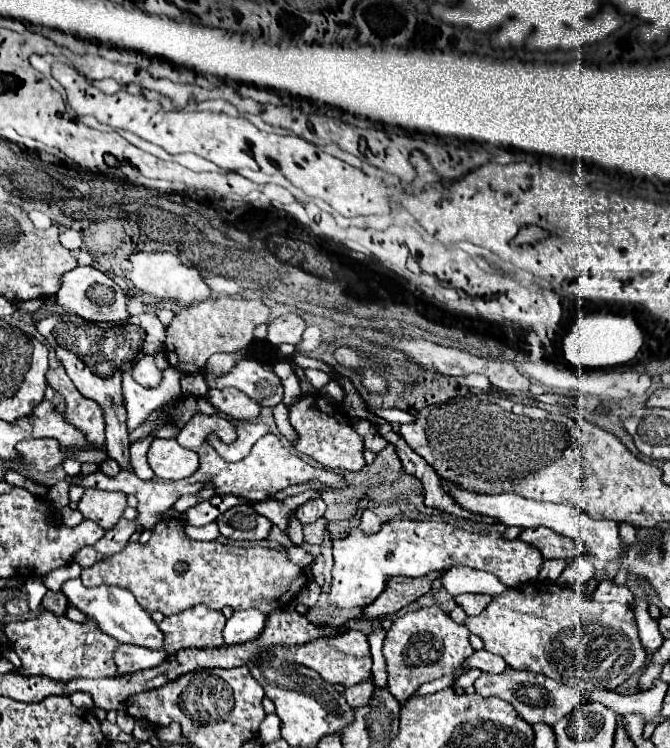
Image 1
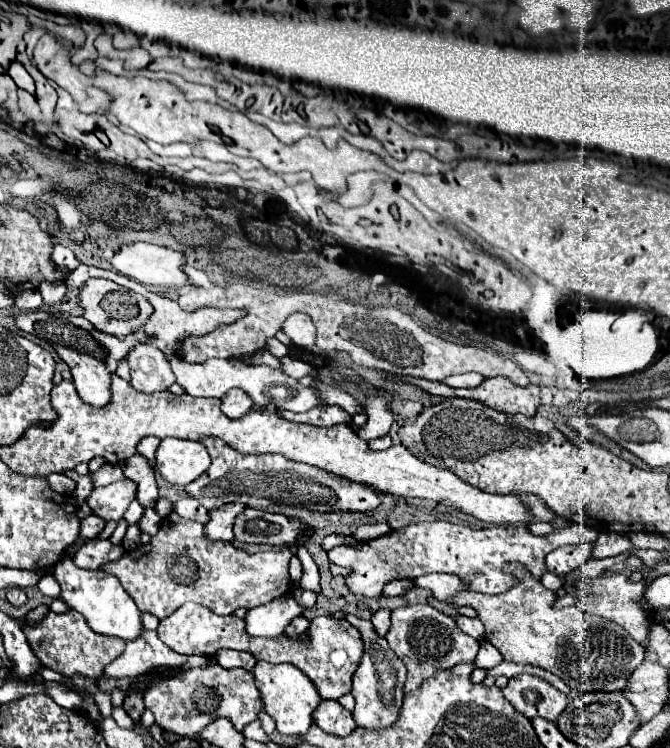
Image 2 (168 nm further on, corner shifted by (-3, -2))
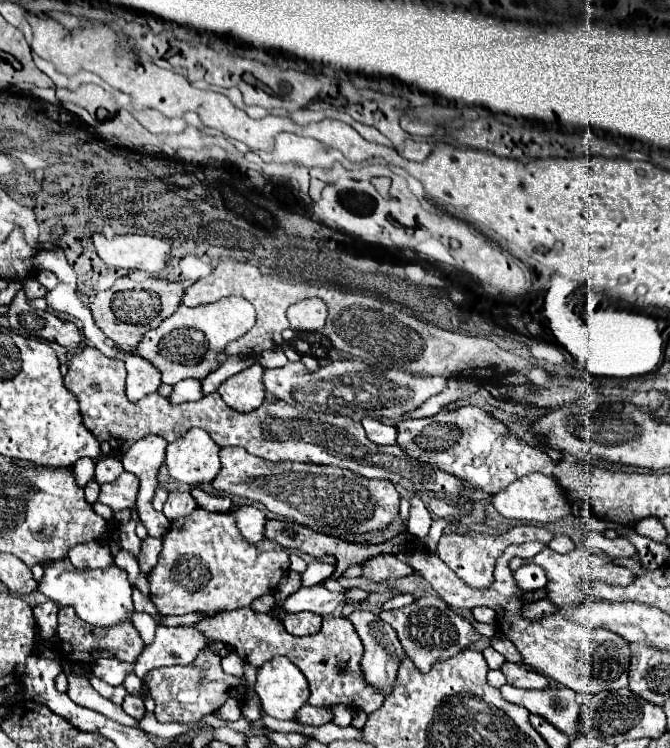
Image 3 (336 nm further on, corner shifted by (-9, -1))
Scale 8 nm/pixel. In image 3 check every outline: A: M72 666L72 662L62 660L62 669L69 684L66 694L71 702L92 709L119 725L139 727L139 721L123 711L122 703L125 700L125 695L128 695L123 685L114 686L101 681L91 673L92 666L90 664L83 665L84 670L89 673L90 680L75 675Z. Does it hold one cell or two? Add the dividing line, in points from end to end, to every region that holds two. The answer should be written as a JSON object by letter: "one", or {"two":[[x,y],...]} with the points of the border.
{"A":{"two":[[90,680],[90,684],[101,695],[121,706]]}}

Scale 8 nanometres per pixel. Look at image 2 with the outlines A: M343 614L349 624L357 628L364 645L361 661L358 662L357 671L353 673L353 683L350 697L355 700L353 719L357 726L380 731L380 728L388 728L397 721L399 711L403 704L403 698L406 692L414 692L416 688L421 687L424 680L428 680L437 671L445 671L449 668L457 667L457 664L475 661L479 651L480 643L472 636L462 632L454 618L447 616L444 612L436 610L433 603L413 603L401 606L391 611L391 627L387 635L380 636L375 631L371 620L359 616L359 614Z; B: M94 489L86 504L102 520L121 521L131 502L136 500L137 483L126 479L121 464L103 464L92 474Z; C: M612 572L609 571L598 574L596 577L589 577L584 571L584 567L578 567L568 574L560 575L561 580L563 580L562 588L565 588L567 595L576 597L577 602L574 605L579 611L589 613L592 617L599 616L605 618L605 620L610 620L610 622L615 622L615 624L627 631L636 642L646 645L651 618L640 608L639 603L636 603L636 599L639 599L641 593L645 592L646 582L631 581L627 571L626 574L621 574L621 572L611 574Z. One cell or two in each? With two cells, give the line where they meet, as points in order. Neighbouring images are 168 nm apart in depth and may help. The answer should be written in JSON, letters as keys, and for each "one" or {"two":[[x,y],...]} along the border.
{"A":{"two":[[385,636],[384,638],[389,646],[406,667],[406,677],[403,686],[405,693]]},"B":{"two":[[125,479],[109,483],[94,487]]},"C":"one"}

